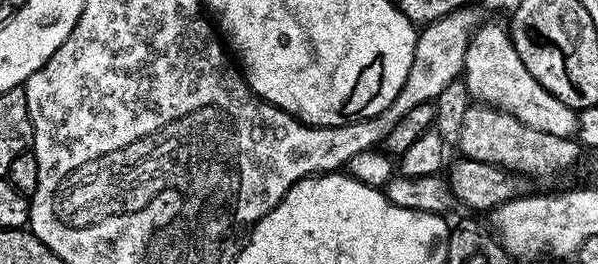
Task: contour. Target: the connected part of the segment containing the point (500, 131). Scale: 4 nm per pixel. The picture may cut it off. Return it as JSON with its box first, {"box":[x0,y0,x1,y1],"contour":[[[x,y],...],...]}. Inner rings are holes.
{"box":[456,104,580,180],"contour":[[[472,104],[468,108],[468,113],[464,116],[464,125],[460,127],[460,136],[456,143],[457,149],[462,149],[461,153],[467,158],[476,160],[477,162],[487,162],[493,166],[502,166],[506,170],[512,170],[516,174],[521,174],[527,179],[533,180],[533,178],[550,178],[553,174],[562,174],[569,166],[574,166],[578,162],[578,150],[580,146],[574,138],[561,138],[560,136],[548,136],[548,132],[536,132],[536,128],[528,128],[520,120],[516,120],[514,114],[505,114],[503,110],[495,110],[493,106],[487,106],[485,104]]]}

